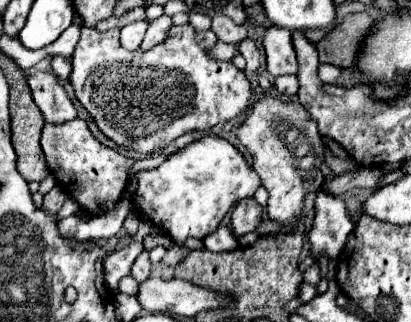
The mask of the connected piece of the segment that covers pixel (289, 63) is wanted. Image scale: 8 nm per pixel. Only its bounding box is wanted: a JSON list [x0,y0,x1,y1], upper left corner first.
[262,26,298,76]

